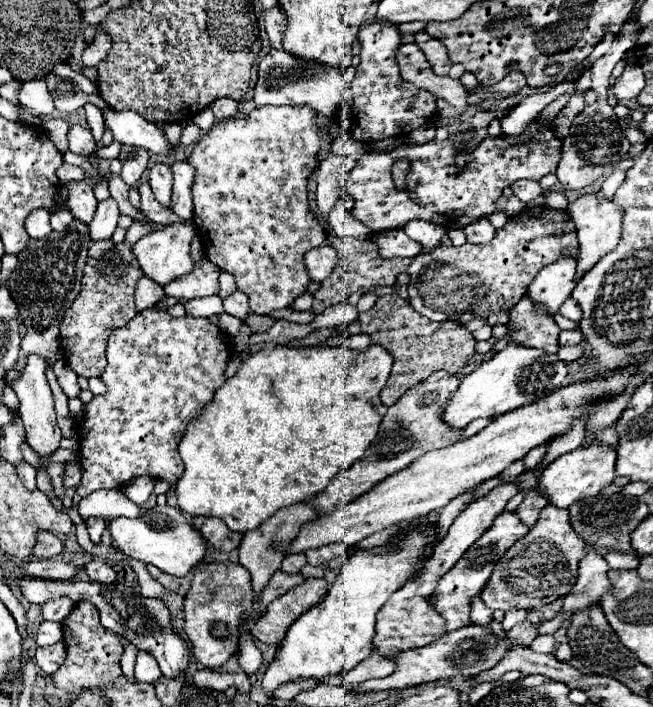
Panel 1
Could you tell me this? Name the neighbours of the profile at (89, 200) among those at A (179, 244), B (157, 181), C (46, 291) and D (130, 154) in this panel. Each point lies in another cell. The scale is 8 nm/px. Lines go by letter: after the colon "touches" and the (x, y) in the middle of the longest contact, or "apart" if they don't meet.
A: apart
B: apart
C: touches (81, 220)
D: apart

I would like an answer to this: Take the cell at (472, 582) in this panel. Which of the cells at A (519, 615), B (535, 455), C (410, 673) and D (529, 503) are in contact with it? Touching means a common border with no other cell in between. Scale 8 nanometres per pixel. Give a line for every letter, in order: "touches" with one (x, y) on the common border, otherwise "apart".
A: apart
B: apart
C: touches (458, 627)
D: touches (521, 521)

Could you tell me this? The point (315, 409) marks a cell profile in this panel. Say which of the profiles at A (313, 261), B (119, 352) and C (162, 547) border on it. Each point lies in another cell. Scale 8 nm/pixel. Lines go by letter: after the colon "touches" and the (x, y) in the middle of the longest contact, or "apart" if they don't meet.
A: apart
B: touches (186, 430)
C: touches (183, 512)

